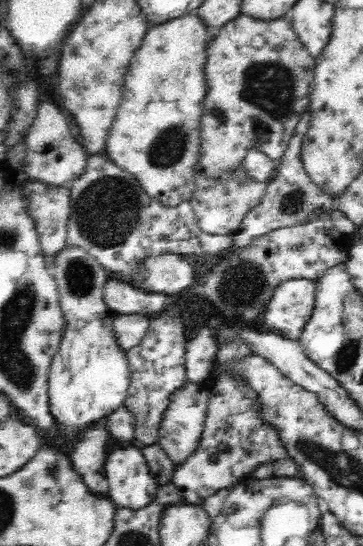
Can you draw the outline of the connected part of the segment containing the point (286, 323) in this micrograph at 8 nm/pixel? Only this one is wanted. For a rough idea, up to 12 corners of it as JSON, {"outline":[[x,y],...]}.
{"outline":[[316,281],[275,288],[263,323],[298,341],[313,316]]}

